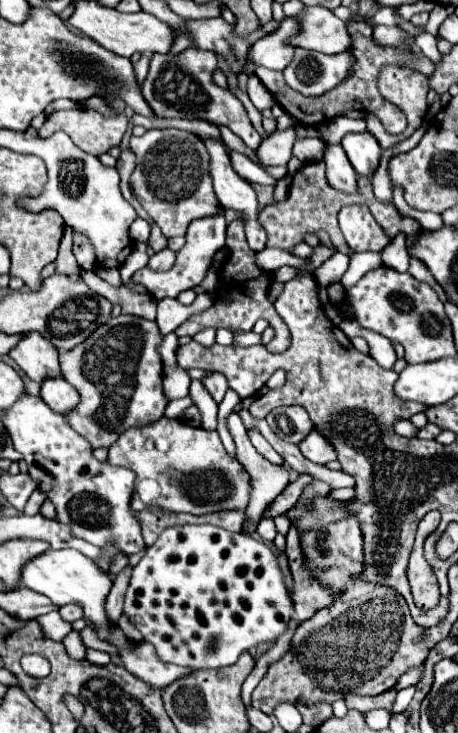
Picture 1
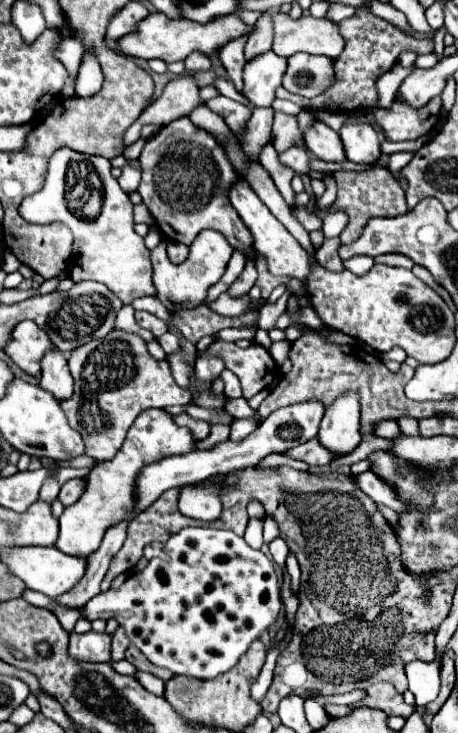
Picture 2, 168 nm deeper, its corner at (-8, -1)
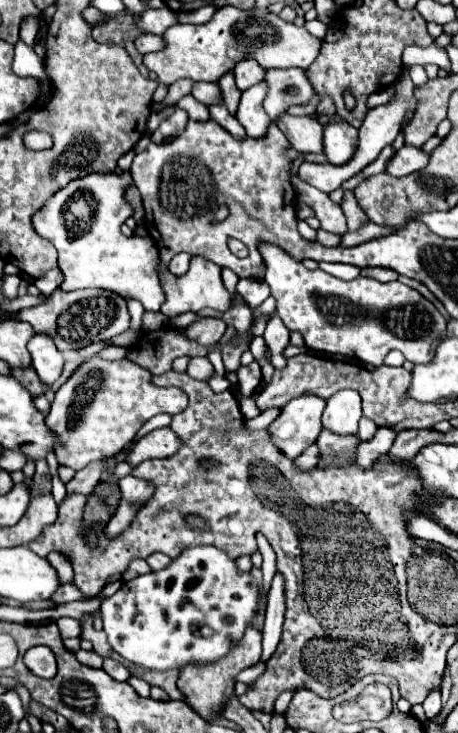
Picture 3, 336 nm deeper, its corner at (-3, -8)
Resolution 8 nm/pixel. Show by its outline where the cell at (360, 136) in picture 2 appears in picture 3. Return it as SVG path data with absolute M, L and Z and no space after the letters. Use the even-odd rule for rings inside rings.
M337 118L337 122L327 124L323 130L323 146L325 146L323 152L331 164L347 164L357 144L359 144L357 128L353 128L341 118Z

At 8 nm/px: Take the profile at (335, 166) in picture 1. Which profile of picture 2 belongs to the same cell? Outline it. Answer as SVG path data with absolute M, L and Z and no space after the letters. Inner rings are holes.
M314 121L304 131L304 141L308 149L322 161L346 161L344 159L344 145L340 145L340 137L336 131L332 131L326 123Z

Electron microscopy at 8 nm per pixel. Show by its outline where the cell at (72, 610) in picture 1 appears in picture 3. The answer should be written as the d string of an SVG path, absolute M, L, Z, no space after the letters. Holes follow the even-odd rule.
M191 546L191 548L183 550L177 558L173 558L167 568L157 570L157 572L149 572L149 574L143 574L143 576L137 576L137 578L125 582L111 598L105 598L101 602L99 616L103 620L103 630L105 630L107 638L109 638L109 644L113 646L115 652L119 652L129 662L139 664L139 666L143 666L147 670L157 670L157 672L165 672L165 670L171 670L171 668L183 670L187 664L207 666L207 664L213 664L215 660L221 660L223 656L227 656L227 652L233 648L233 644L237 644L243 638L245 628L251 626L251 622L253 622L253 618L255 618L255 614L259 610L259 598L261 598L259 582L253 578L251 572L239 572L235 558L227 556L227 552L223 552L221 548L215 548L215 546Z

